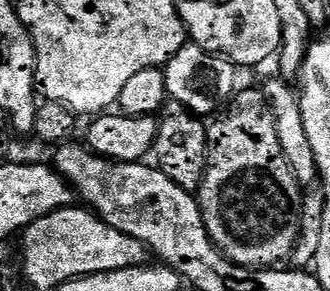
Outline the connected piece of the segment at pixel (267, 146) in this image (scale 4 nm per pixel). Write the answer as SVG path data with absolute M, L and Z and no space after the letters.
M243 89L208 125L208 166L198 200L216 250L236 265L267 269L291 258L300 230L302 186L282 155L274 115L263 92Z

